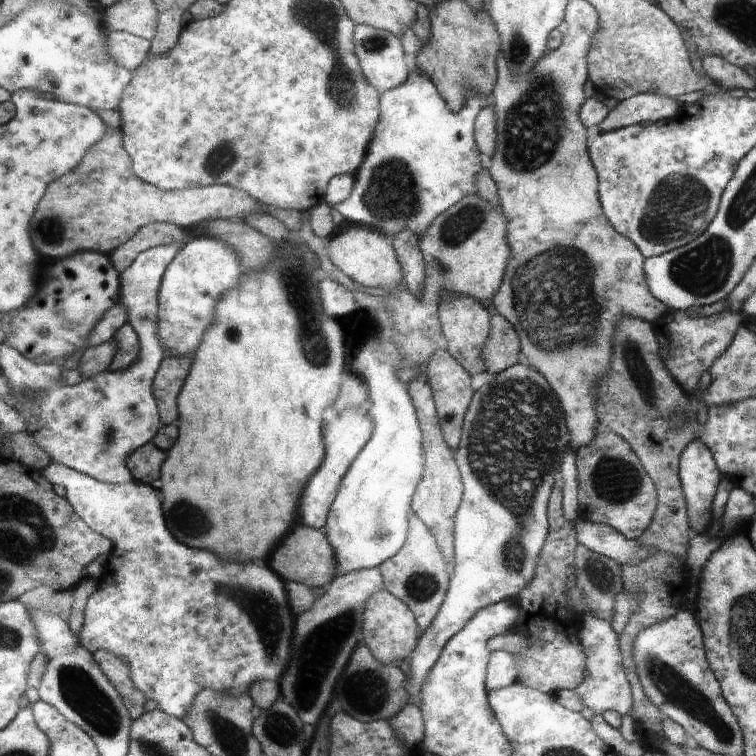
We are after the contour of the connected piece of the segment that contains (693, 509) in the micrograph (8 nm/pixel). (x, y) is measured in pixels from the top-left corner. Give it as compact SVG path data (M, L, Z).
M698 436L692 439L679 458L679 478L687 502L687 514L691 528L700 530L712 506L712 498L721 480L718 466L709 446Z

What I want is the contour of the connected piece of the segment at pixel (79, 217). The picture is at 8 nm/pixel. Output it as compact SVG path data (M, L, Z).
M107 126L107 135L103 141L90 149L88 158L84 158L84 166L74 174L68 174L56 180L44 202L38 206L38 212L31 224L32 238L36 248L42 255L57 260L71 257L80 251L96 251L111 255L125 242L131 241L145 226L155 222L174 223L187 230L195 228L210 219L240 219L250 211L262 211L256 208L256 201L247 192L229 187L212 185L196 186L190 189L167 191L152 183L146 182L135 171L135 162L125 146L124 133L121 128Z

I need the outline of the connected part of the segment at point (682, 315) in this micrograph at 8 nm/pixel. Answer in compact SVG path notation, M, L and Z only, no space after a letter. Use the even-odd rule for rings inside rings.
M668 309L655 324L657 339L661 344L661 357L671 375L679 384L682 384L686 394L688 394L688 390L696 392L702 372L709 370L714 360L730 346L736 331L746 319L742 312L730 310L707 317L694 318L692 316L694 310L696 309L688 311Z

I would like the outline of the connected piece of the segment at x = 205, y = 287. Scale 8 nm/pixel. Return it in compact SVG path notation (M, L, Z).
M198 236L188 242L168 267L160 290L160 340L167 352L194 355L212 328L218 299L239 283L243 268L222 241Z

